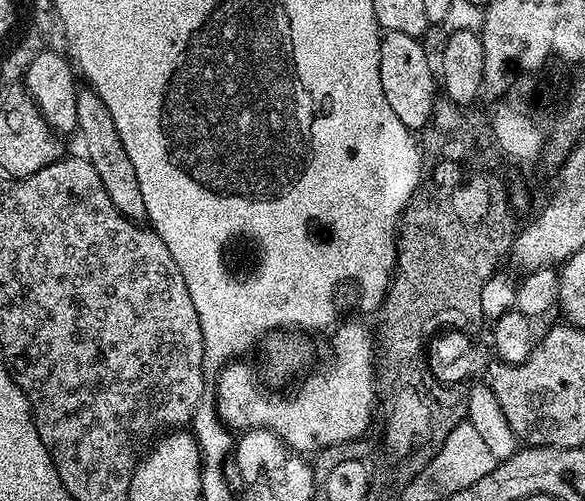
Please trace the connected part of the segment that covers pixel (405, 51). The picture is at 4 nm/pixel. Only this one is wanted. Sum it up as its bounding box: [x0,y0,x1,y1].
[380,32,436,133]

